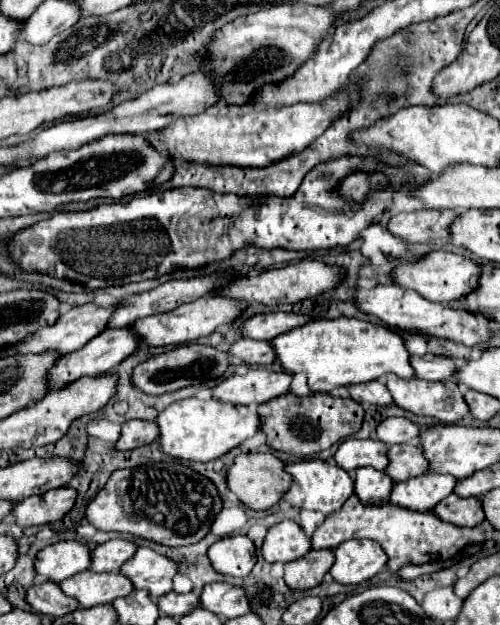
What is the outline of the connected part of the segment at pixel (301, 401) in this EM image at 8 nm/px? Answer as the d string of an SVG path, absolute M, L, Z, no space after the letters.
M320 392L304 398L296 394L284 394L280 398L260 404L258 414L262 416L262 432L266 432L268 436L268 446L276 452L286 452L294 456L310 456L350 438L360 430L364 420L364 408L356 400L336 398L332 394Z

